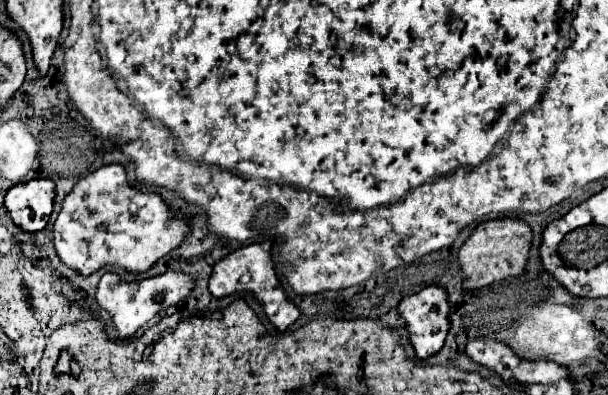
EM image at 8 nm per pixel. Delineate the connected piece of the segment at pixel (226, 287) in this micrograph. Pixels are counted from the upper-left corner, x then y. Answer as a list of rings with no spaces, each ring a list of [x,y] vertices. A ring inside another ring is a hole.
[[[270,242],[242,246],[240,250],[228,254],[220,262],[216,262],[214,270],[212,270],[212,276],[210,276],[210,292],[212,292],[214,298],[224,298],[224,296],[230,296],[234,292],[250,292],[252,298],[262,306],[262,310],[268,316],[268,320],[278,330],[286,330],[300,314],[298,308],[286,300],[286,294],[280,288],[280,282],[276,278],[276,270],[274,270],[272,260],[270,260]],[[244,274],[250,274],[250,282],[240,284],[240,278]]]

